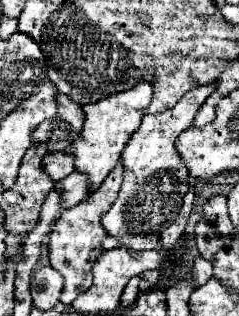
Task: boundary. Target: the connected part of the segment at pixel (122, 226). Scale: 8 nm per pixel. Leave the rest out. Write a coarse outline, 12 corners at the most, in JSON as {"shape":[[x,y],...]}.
{"shape":[[215,85],[145,115],[101,217],[129,253],[159,251],[189,173],[175,139]]}

